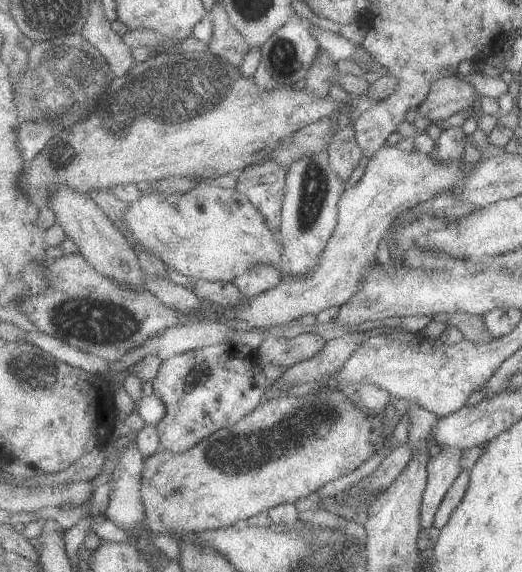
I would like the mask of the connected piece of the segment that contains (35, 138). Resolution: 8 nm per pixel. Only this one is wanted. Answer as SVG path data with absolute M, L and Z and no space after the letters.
M24 123L21 125L18 147L22 151L26 164L32 163L54 136L52 123Z

